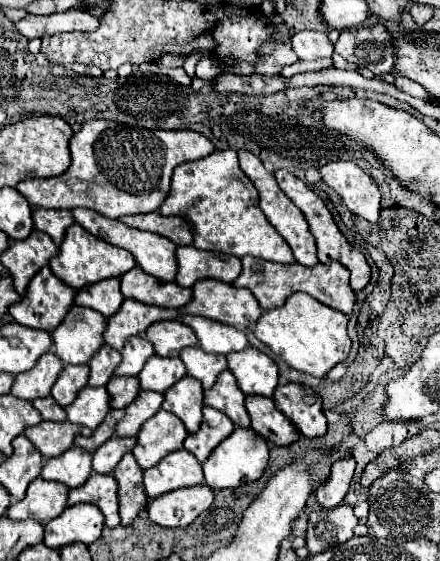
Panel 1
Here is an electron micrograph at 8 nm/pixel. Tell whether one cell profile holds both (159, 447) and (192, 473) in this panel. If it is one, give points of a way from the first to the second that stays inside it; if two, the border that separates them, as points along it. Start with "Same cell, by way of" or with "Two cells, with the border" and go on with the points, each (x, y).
Two cells, with the border (144, 470), (151, 469), (151, 467), (160, 463), (161, 459), (164, 459), (169, 453), (184, 448)

